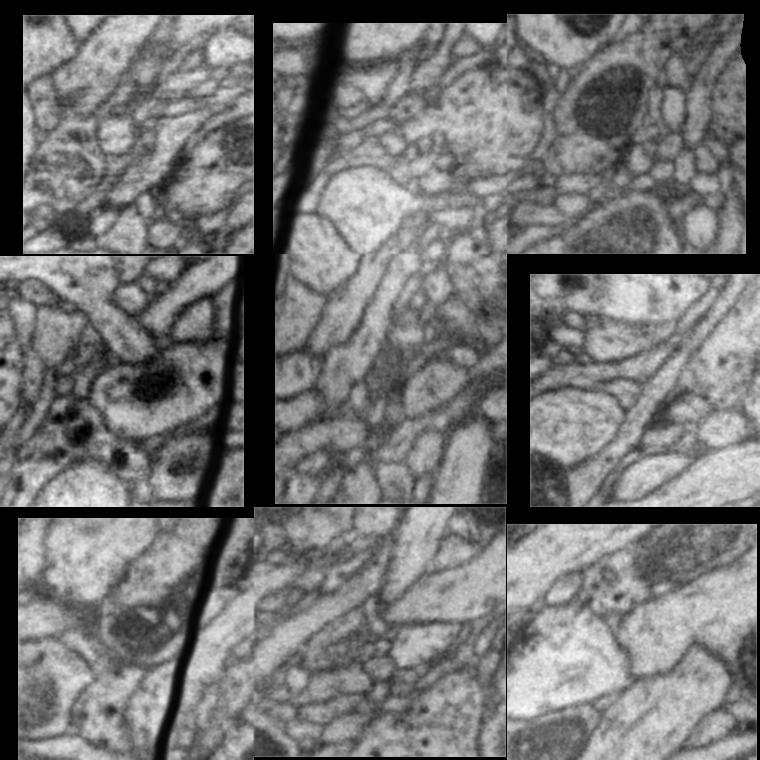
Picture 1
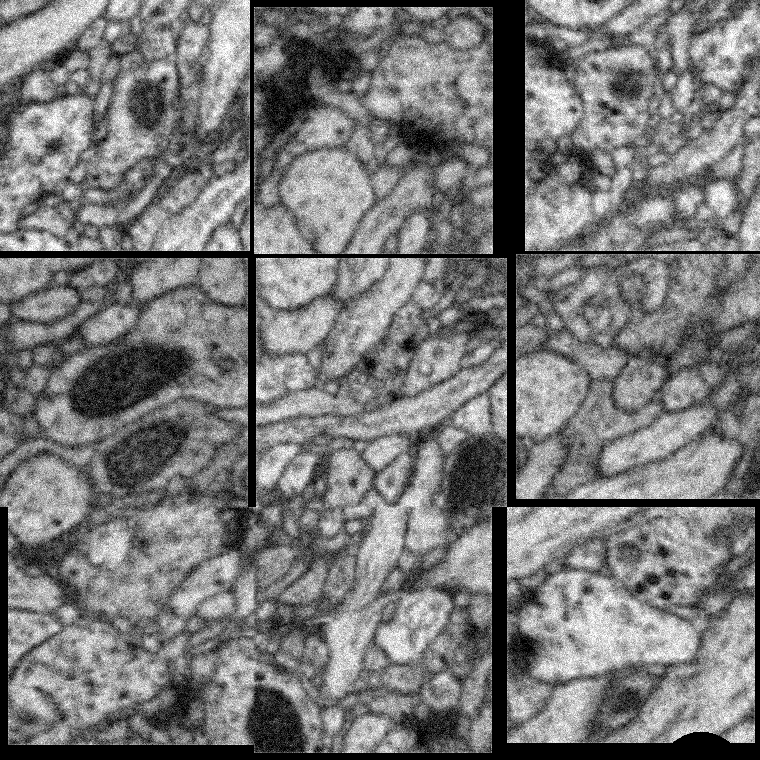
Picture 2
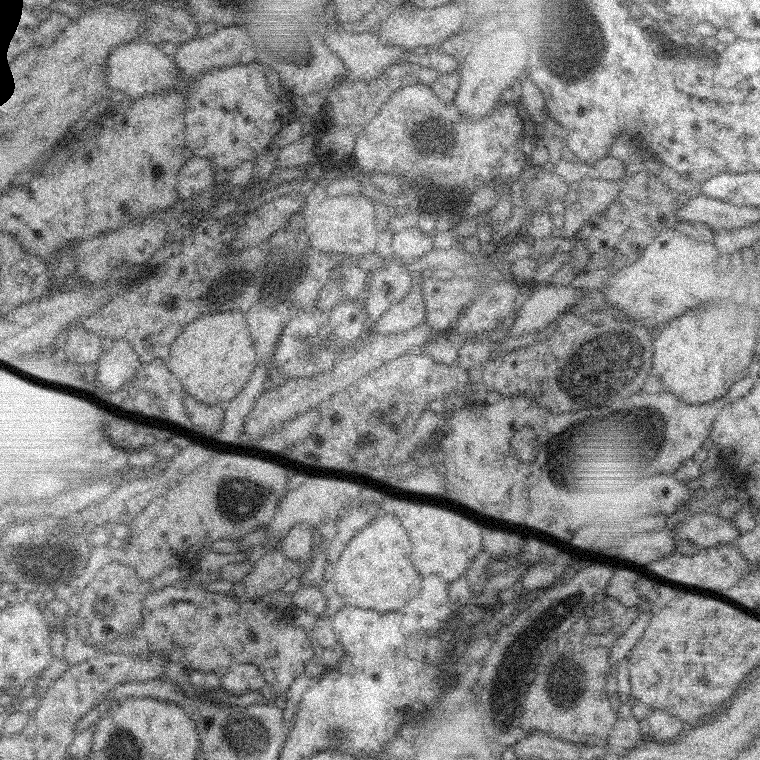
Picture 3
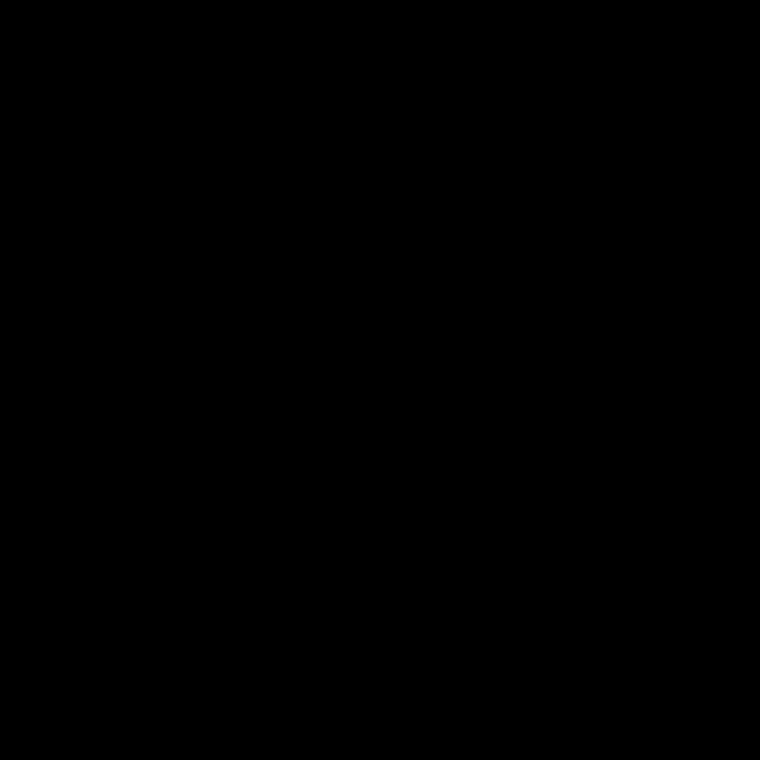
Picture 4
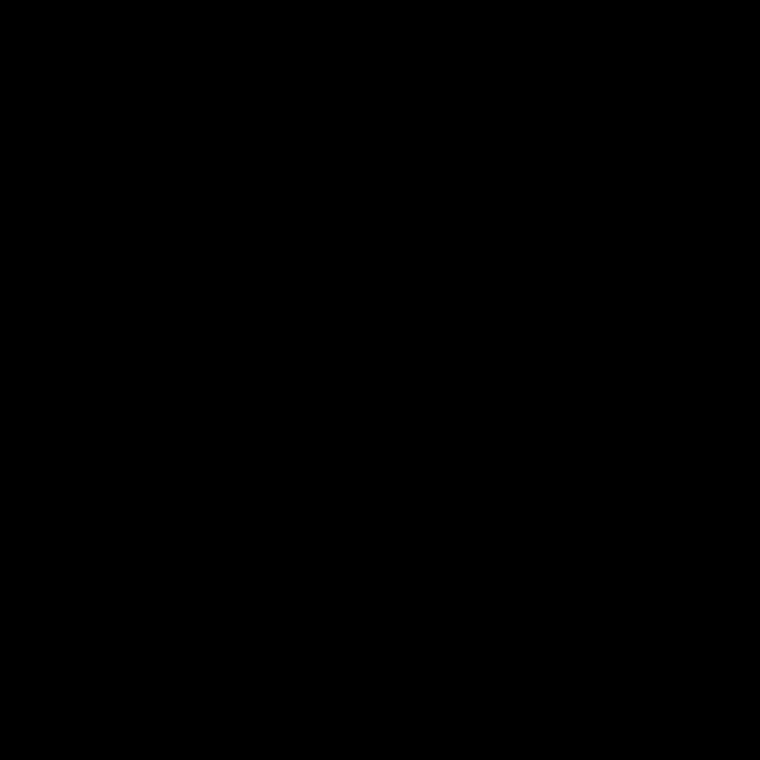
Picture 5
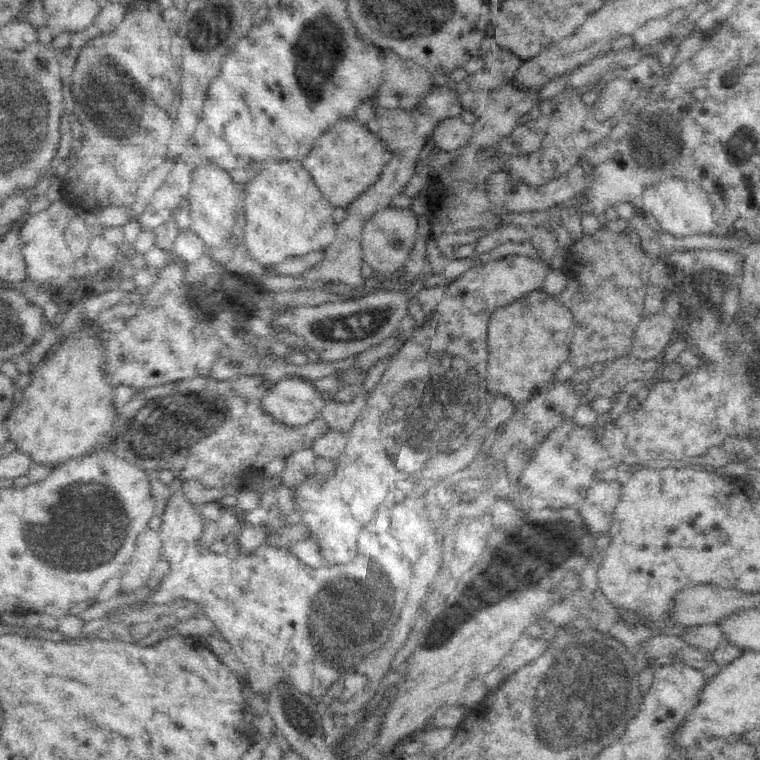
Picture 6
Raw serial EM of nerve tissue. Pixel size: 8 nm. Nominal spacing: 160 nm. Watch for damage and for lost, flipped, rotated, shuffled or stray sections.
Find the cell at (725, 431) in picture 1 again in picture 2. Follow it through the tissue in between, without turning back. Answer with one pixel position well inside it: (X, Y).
(680, 390)

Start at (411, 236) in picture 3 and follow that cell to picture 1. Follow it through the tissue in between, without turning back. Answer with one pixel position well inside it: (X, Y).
(376, 521)

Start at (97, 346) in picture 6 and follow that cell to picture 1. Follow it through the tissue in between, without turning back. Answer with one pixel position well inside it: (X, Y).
(100, 530)

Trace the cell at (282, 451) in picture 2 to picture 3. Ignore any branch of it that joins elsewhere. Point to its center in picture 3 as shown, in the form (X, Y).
(542, 308)

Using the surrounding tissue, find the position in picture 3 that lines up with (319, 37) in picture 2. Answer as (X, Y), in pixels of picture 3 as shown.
(356, 708)

